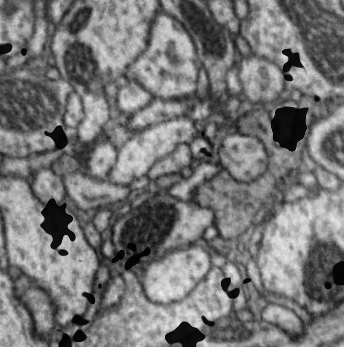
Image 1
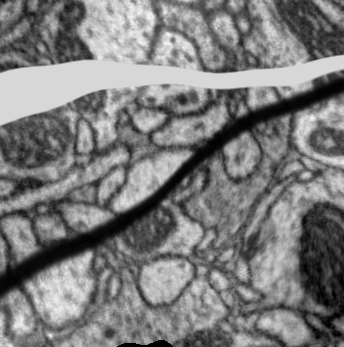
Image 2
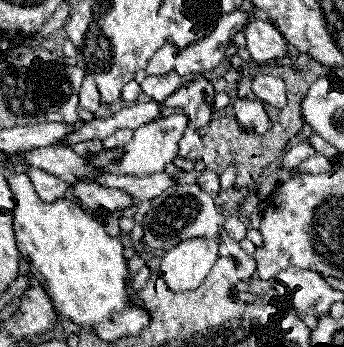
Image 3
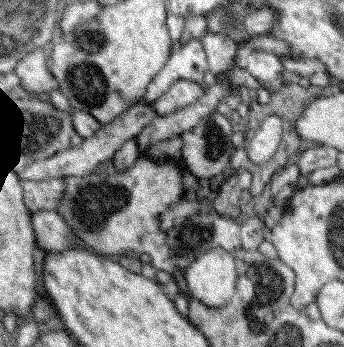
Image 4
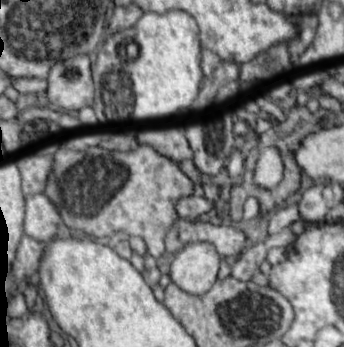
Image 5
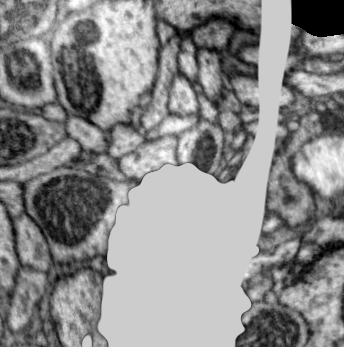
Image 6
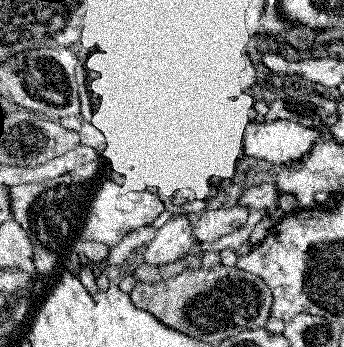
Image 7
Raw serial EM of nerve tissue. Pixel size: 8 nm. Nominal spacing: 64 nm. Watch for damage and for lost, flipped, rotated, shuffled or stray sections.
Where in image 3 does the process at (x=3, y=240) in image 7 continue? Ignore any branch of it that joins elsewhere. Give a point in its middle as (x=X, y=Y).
(x=50, y=189)

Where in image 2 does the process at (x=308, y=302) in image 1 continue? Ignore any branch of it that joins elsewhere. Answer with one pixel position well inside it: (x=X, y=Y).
(x=317, y=228)

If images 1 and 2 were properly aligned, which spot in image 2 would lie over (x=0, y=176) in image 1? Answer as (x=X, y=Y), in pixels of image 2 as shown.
(x=7, y=209)

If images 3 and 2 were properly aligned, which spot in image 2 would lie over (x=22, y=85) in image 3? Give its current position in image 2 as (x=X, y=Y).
(x=17, y=136)

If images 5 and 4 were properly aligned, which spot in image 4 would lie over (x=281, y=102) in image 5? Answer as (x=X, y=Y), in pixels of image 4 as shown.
(x=272, y=82)

